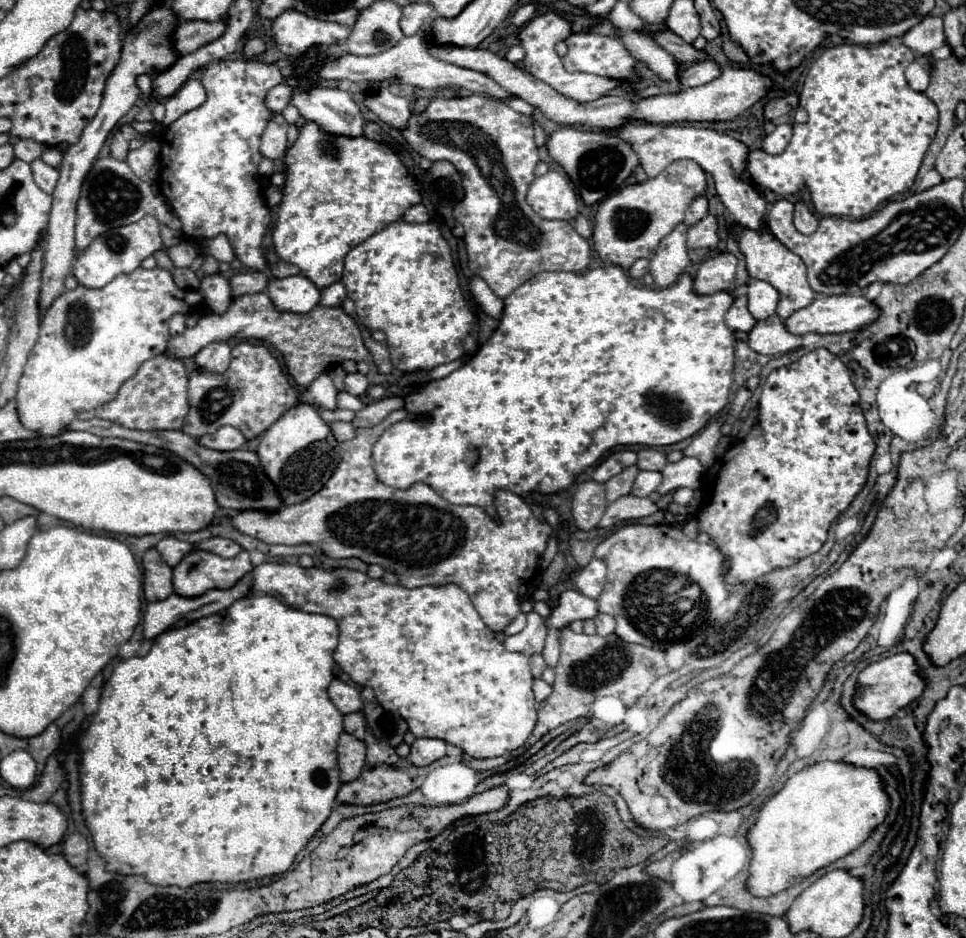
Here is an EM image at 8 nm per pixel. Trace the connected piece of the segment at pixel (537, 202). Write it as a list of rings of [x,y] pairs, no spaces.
[[[548,170],[532,182],[528,190],[528,204],[546,220],[572,220],[578,216],[574,184],[554,170]]]

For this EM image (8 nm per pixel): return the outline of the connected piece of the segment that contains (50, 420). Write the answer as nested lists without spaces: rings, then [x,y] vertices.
[[[138,268],[130,274],[114,278],[108,286],[90,290],[78,286],[60,294],[40,324],[40,338],[28,354],[24,374],[20,378],[16,404],[22,426],[34,430],[40,436],[58,436],[66,426],[76,420],[82,410],[96,410],[98,406],[114,400],[122,382],[130,380],[142,362],[162,354],[168,346],[168,320],[176,312],[190,312],[186,304],[186,292],[180,290],[170,272],[162,268],[144,270]]]

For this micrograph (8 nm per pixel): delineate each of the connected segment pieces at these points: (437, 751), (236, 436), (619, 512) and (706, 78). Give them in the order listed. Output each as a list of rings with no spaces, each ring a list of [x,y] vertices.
[[[416,738],[410,746],[410,762],[414,766],[428,766],[434,760],[446,756],[446,742],[438,738]]]
[[[222,426],[214,434],[206,434],[206,436],[198,438],[198,444],[212,448],[212,450],[220,450],[220,452],[230,452],[230,450],[242,448],[246,444],[246,440],[234,426]]]
[[[622,496],[608,504],[602,520],[598,526],[614,526],[624,520],[638,520],[650,516],[658,510],[658,506],[650,498],[636,498],[636,496]]]
[[[706,60],[706,62],[690,64],[684,72],[680,72],[678,80],[682,82],[682,88],[692,88],[692,86],[708,84],[716,76],[720,76],[720,68],[712,60]]]

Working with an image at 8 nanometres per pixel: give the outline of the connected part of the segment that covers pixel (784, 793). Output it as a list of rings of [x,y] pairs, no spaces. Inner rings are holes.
[[[818,762],[806,770],[796,772],[780,792],[776,792],[758,812],[754,826],[748,830],[746,840],[752,848],[750,876],[746,880],[746,890],[752,896],[774,896],[788,890],[800,880],[808,878],[816,870],[832,864],[834,860],[850,854],[858,848],[870,832],[884,822],[888,812],[888,796],[880,784],[876,770],[854,768],[844,762]]]

